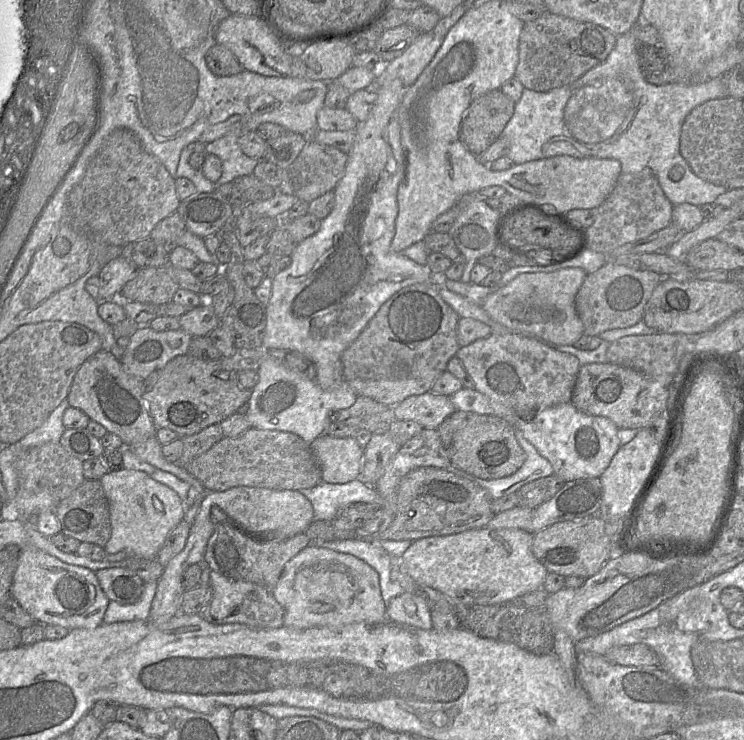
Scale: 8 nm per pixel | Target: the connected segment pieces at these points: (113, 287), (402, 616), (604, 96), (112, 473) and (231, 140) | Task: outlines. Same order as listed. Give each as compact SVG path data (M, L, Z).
M122 255L107 262L99 273L102 285L98 301L117 300L121 289L134 277L137 269Z
M407 591L394 597L386 606L386 618L423 630L433 629L430 612L424 598Z
M633 28L617 35L616 46L605 63L590 69L572 82L569 89L562 89L561 86L547 92L537 92L524 88L521 98L515 103L513 116L499 137L508 145L507 156L515 164L559 155L615 159L621 164L621 174L638 173L649 168L673 206L681 203L696 206L714 203L727 190L723 186L704 181L693 173L680 153L680 133L685 118L694 108L709 100L728 97L727 87L720 77L699 84L649 84L640 65L637 46Z
M110 470L99 481L110 509L111 536L103 547L105 552L124 551L128 556L155 560L168 534L184 519L181 498L168 486L138 470Z
M233 122L225 134L205 144L205 151L216 155L222 161L222 175L214 182L215 185L233 182L239 176L253 173L259 160L243 153L237 143L241 135L242 131L238 131L238 127Z

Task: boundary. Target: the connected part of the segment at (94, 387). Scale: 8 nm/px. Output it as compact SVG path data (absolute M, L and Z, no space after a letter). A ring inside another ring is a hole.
M101 350L78 368L66 400L69 406L83 411L90 420L119 436L125 446L134 446L156 437L157 427L147 410L143 392L144 380L127 373L114 354Z

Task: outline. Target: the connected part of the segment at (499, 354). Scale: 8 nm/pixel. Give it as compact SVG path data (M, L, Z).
M491 333L488 337L460 347L456 357L461 361L474 383L474 388L492 401L495 414L516 425L520 418L528 418L546 408L571 402L581 364L568 353L556 350L539 340L517 333Z

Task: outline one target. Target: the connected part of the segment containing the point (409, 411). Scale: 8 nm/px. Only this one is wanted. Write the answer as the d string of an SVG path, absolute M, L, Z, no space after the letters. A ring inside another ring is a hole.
M432 391L409 396L392 407L394 419L411 420L427 429L437 429L455 410L449 396Z

